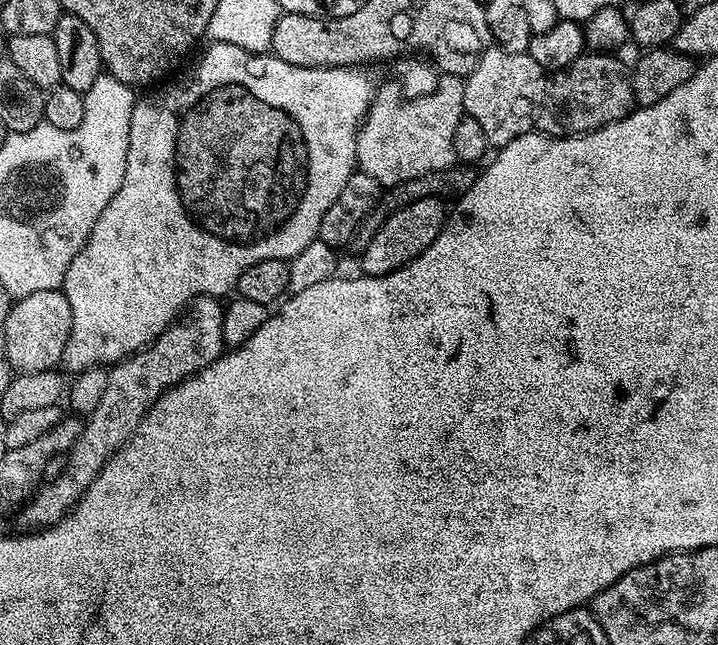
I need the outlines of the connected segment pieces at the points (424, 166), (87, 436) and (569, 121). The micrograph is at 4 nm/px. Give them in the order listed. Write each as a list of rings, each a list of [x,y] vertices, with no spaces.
[[[441,75],[436,89],[424,96],[391,100],[377,95],[356,135],[359,171],[370,174],[382,186],[401,184],[434,170],[446,170],[457,163],[456,131],[465,119],[464,80]]]
[[[197,296],[158,339],[108,368],[106,391],[102,393],[98,406],[87,413],[82,434],[78,434],[78,442],[74,442],[66,454],[65,469],[58,478],[41,483],[32,499],[15,513],[20,530],[54,526],[80,501],[82,494],[86,494],[90,482],[94,482],[109,458],[131,438],[142,418],[152,409],[152,403],[168,389],[175,388],[189,376],[195,376],[224,355],[223,317],[224,304],[217,297]]]
[[[585,54],[570,66],[553,72],[547,77],[544,95],[538,109],[539,131],[549,136],[579,136],[593,132],[607,124],[626,118],[637,107],[629,65],[624,65],[616,54]]]

